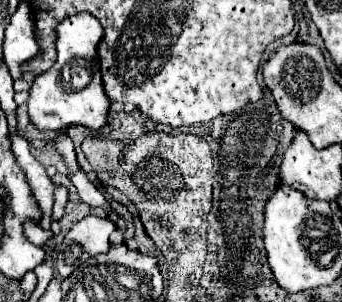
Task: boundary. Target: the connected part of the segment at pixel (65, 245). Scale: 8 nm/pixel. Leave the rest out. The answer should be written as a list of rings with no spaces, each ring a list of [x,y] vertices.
[[[86,216],[80,222],[76,222],[70,232],[64,236],[62,244],[60,244],[60,252],[56,254],[56,270],[62,278],[68,278],[80,264],[84,264],[90,256],[96,254],[106,254],[110,248],[110,234],[116,230],[116,224],[110,222],[108,218],[100,218],[100,216]]]

